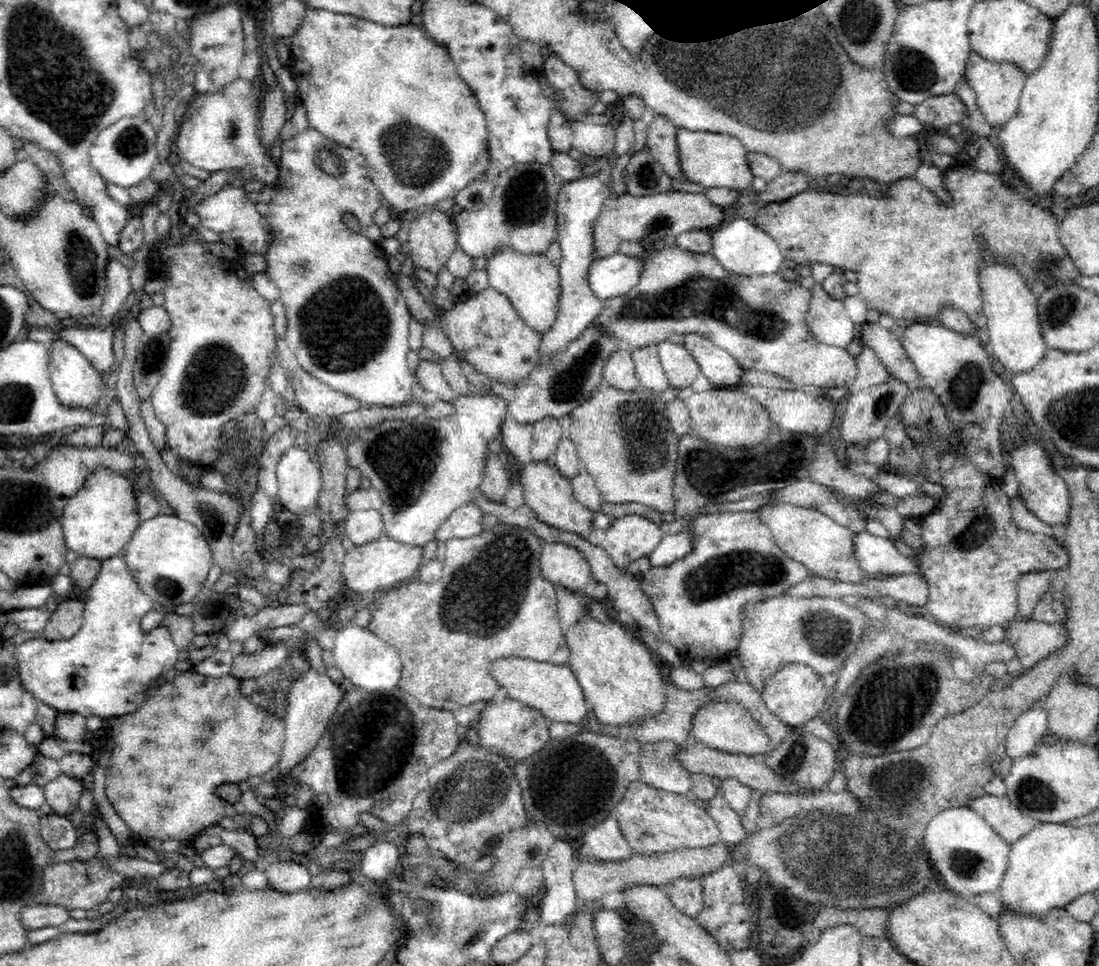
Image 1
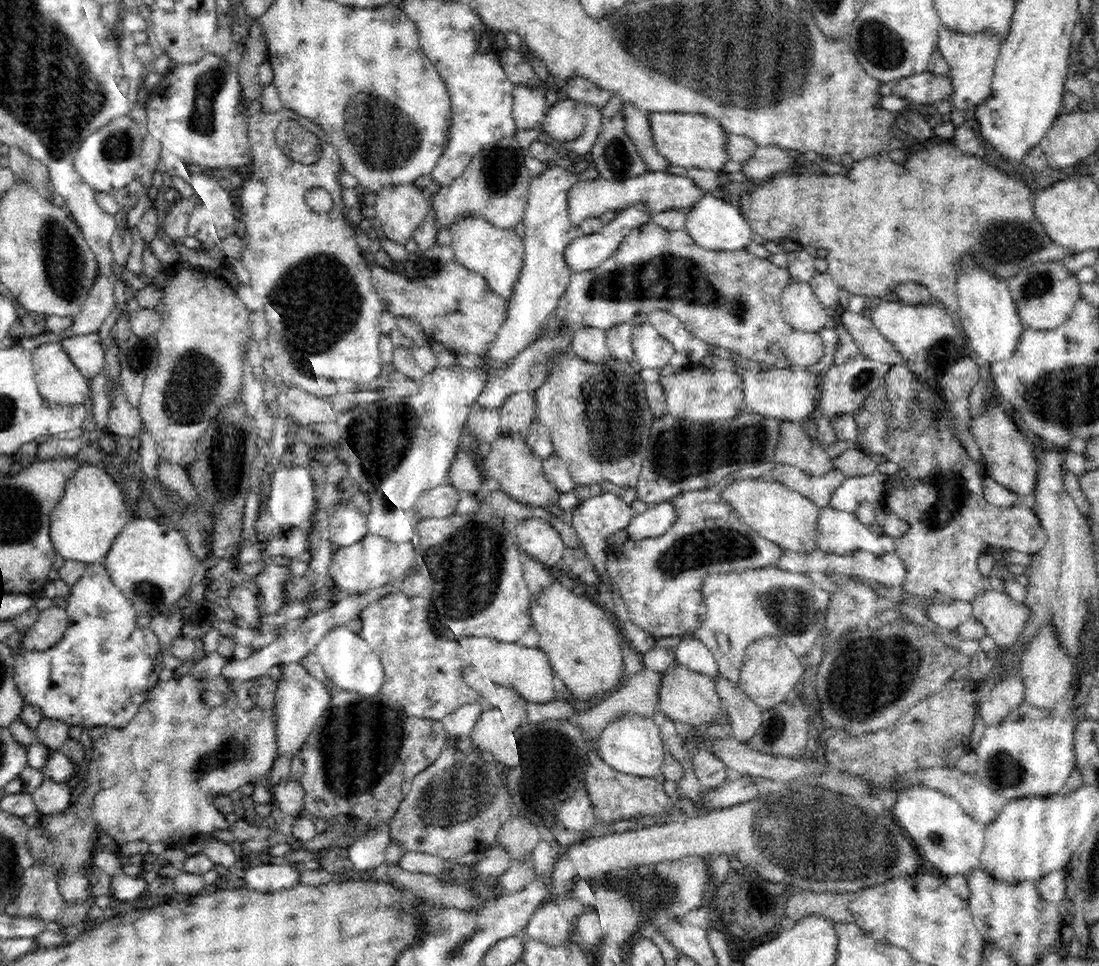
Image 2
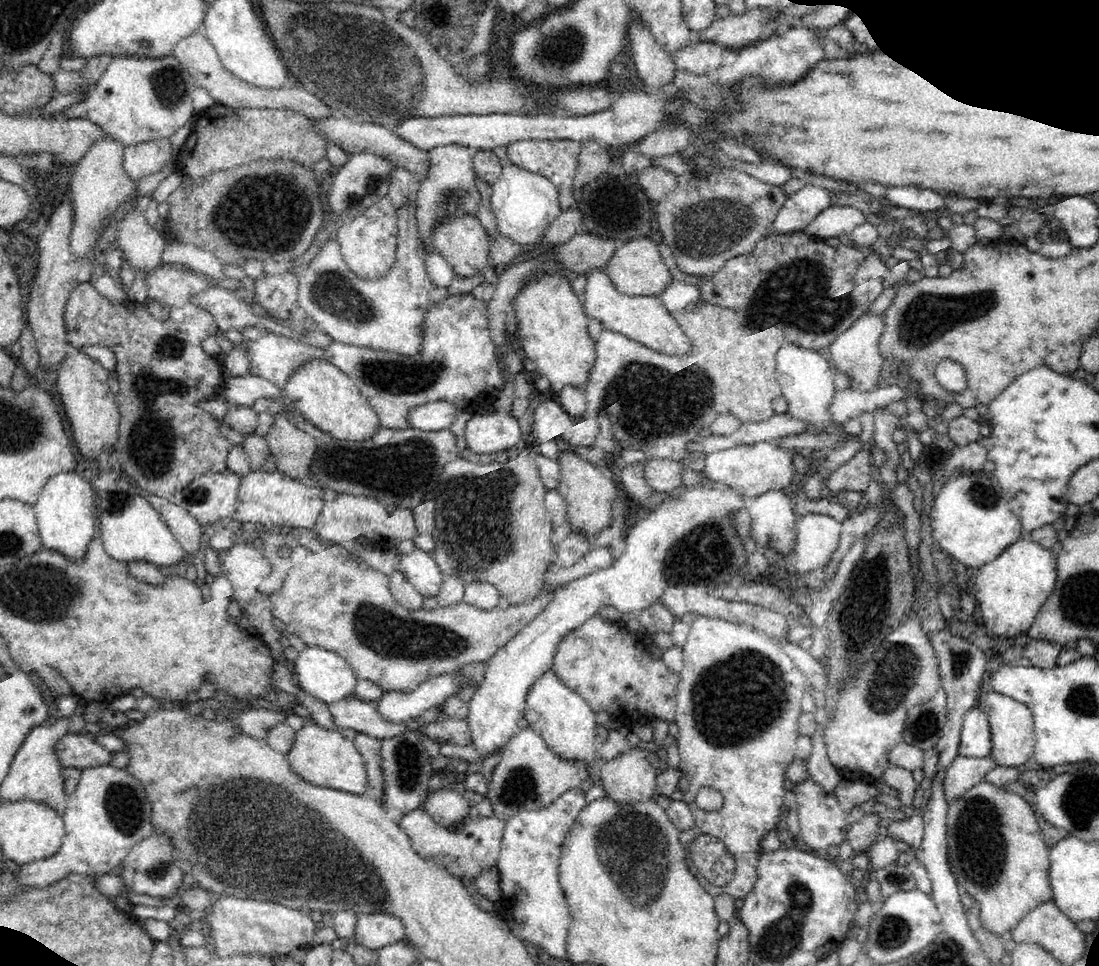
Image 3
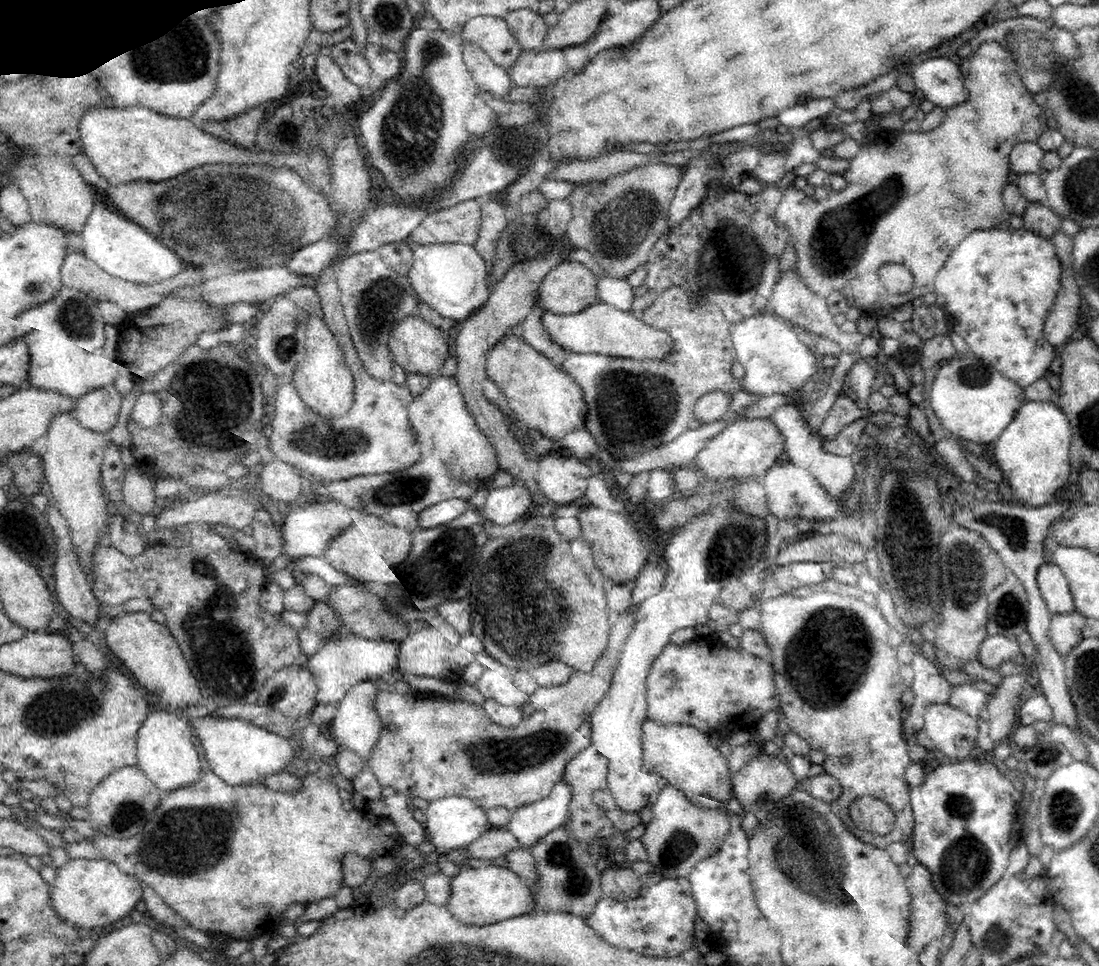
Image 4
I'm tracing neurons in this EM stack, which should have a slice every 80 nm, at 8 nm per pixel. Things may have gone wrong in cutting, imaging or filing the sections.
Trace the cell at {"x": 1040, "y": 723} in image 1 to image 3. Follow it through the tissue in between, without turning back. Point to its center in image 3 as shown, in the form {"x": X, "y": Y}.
{"x": 147, "y": 157}

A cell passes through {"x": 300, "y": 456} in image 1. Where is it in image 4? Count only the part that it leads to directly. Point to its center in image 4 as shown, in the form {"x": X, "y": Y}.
{"x": 836, "y": 473}

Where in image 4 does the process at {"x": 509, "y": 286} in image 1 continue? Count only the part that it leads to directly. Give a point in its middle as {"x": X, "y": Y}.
{"x": 684, "y": 756}

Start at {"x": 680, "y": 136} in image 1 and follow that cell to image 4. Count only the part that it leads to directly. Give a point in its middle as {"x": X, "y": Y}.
{"x": 480, "y": 895}

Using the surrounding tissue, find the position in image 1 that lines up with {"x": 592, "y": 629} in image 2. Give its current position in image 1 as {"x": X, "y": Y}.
{"x": 621, "y": 647}

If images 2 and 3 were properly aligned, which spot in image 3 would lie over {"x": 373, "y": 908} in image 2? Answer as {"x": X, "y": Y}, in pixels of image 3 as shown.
{"x": 821, "y": 136}

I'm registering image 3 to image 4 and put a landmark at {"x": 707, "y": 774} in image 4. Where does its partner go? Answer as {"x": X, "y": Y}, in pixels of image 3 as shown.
{"x": 579, "y": 757}

